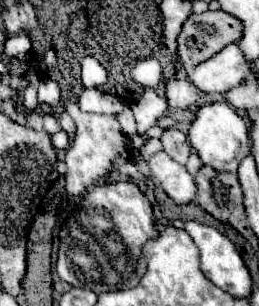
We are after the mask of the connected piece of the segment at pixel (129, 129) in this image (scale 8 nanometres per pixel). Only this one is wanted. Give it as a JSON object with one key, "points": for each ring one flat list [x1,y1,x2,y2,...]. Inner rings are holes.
{"points":[[125,109,123,113,119,113,117,119,119,119,121,131,125,131,125,135,137,133,137,125,135,125,135,117,133,117,133,111,131,109]]}

